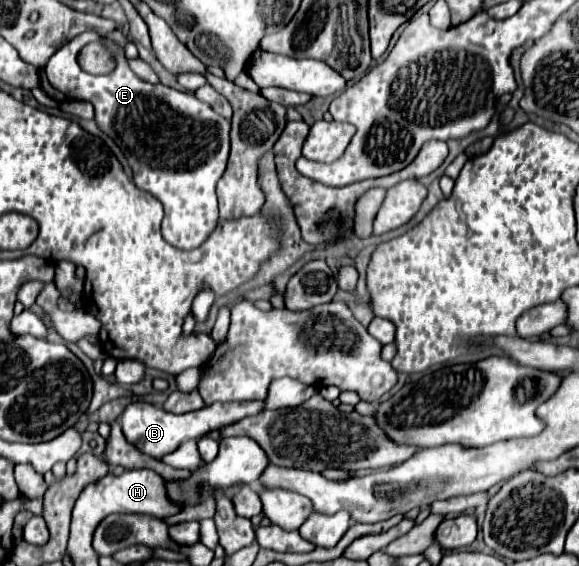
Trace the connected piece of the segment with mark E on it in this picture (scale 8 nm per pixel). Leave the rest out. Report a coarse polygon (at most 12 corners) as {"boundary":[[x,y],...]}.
{"boundary":[[83,32],[41,74],[87,100],[161,234],[193,250],[217,226],[229,120],[191,92],[137,78],[127,58],[81,70]]}

